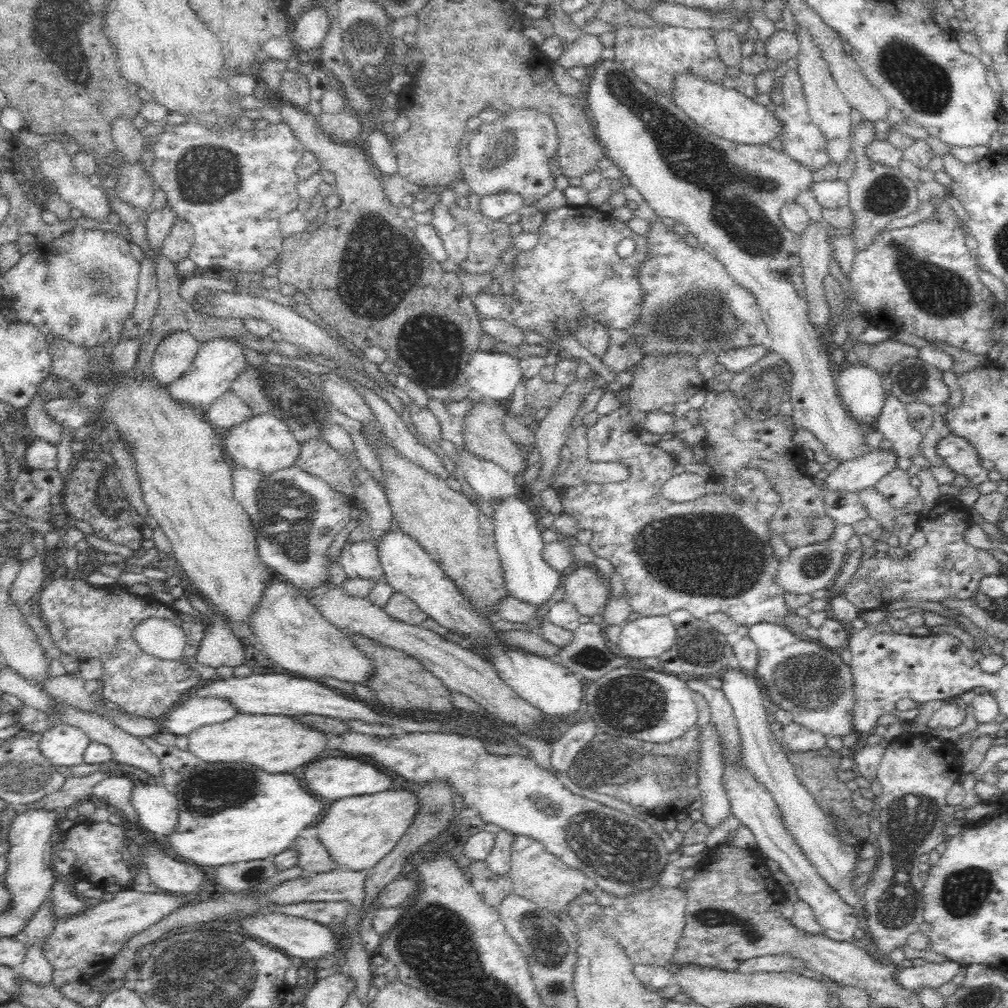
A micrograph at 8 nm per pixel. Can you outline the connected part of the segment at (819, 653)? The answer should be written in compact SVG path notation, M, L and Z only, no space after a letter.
M758 623L748 627L749 637L756 643L756 668L752 676L760 677L768 689L770 700L778 707L790 712L793 722L804 726L809 732L818 732L827 739L832 736L857 734L852 725L852 710L856 706L854 699L854 679L849 664L842 663L840 651L830 650L814 640L789 631L786 627L772 623Z

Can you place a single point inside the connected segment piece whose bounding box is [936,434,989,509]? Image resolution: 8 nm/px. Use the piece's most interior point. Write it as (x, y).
(960, 456)

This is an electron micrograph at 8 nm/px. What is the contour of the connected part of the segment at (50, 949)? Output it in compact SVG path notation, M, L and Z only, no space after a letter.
M132 886L114 894L110 901L88 901L83 913L56 917L54 930L43 944L44 956L51 964L53 984L60 989L64 984L86 983L104 972L113 956L130 938L158 924L166 915L194 901L195 896L156 892L143 893Z

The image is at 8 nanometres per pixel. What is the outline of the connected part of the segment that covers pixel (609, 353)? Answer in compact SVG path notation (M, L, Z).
M608 329L608 335L610 346L602 358L603 363L616 375L632 370L644 357L642 349L636 343L636 337L632 337L632 332L620 329Z

